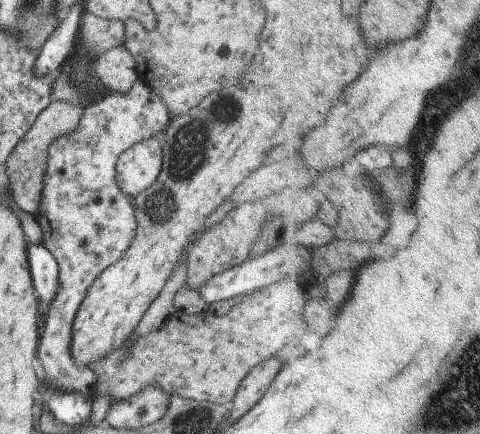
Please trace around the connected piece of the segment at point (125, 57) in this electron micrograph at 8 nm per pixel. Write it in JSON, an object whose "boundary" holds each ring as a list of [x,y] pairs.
{"boundary":[[[122,45],[107,50],[93,63],[96,83],[111,94],[127,93],[137,80],[135,66],[131,54]]]}

